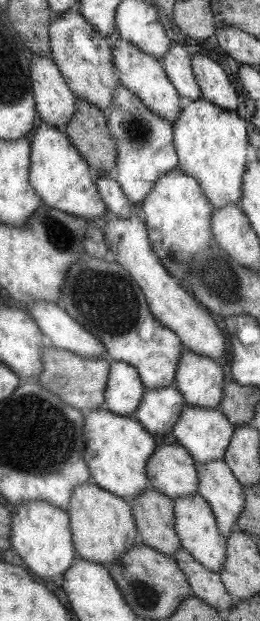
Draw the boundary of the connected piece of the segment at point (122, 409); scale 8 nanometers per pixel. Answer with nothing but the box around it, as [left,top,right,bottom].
[100,361,146,417]

